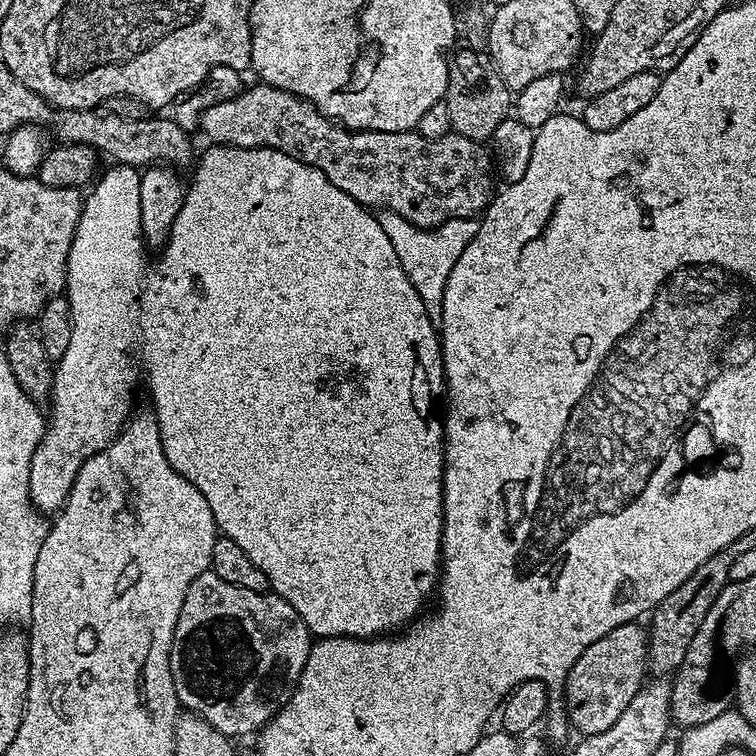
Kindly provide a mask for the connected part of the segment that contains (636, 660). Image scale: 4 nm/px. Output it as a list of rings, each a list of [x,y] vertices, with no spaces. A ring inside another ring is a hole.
[[[639,623],[623,624],[610,634],[602,634],[598,642],[582,650],[582,658],[574,662],[565,682],[565,706],[568,723],[584,736],[602,734],[618,722],[618,714],[634,702],[649,675],[648,634]],[[645,675],[645,676],[644,676]]]

